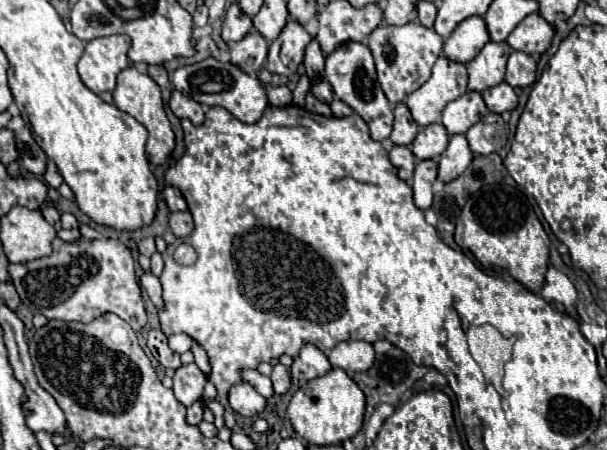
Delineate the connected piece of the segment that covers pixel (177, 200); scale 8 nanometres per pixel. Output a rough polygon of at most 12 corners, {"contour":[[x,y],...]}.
{"contour":[[167,186],[163,190],[171,212],[187,210],[179,188]]}

